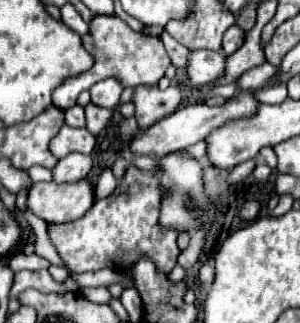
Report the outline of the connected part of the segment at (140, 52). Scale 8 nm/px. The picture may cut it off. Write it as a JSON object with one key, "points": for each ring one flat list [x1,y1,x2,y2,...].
{"points":[[94,16,90,22,90,32,82,36,84,48,94,54,94,66,86,72,82,72,78,78,66,80,62,86,58,86,52,94,54,106,60,110,72,108,76,104,76,98,80,92,90,90,96,82,104,78,118,78,124,88,134,88,134,86,156,86,158,80,164,76,166,68,170,66,170,58,160,42,160,38,150,38,142,36,140,32,130,30,126,22,122,22,116,16]]}

